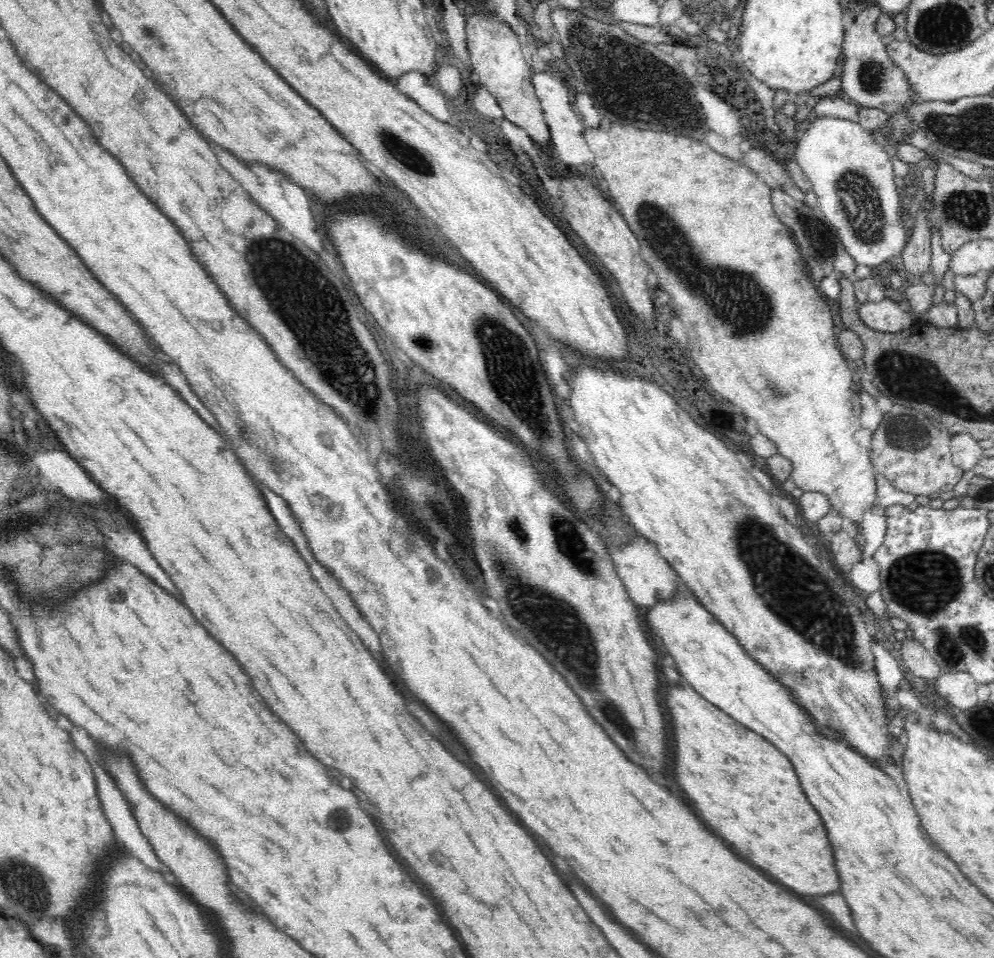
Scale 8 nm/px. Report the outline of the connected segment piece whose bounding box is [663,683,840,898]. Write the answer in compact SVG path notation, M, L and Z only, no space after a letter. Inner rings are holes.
M690 684L670 685L663 694L671 712L674 738L674 780L692 798L694 808L714 834L732 844L736 854L770 874L774 880L798 894L819 897L838 891L838 872L834 868L828 834L818 812L806 800L790 759L760 734L740 724L716 705L708 702Z

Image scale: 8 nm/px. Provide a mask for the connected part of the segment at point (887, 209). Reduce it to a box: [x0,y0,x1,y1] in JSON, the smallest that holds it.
[795,115,909,267]

